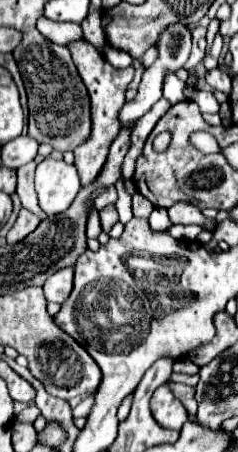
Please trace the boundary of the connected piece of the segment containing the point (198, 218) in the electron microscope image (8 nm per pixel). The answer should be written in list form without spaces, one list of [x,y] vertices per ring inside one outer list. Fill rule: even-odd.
[[[175,203],[173,207],[167,209],[169,213],[169,221],[173,225],[189,225],[189,223],[199,223],[199,225],[205,225],[207,229],[213,231],[213,221],[211,219],[205,219],[203,213],[193,205],[193,203]]]

